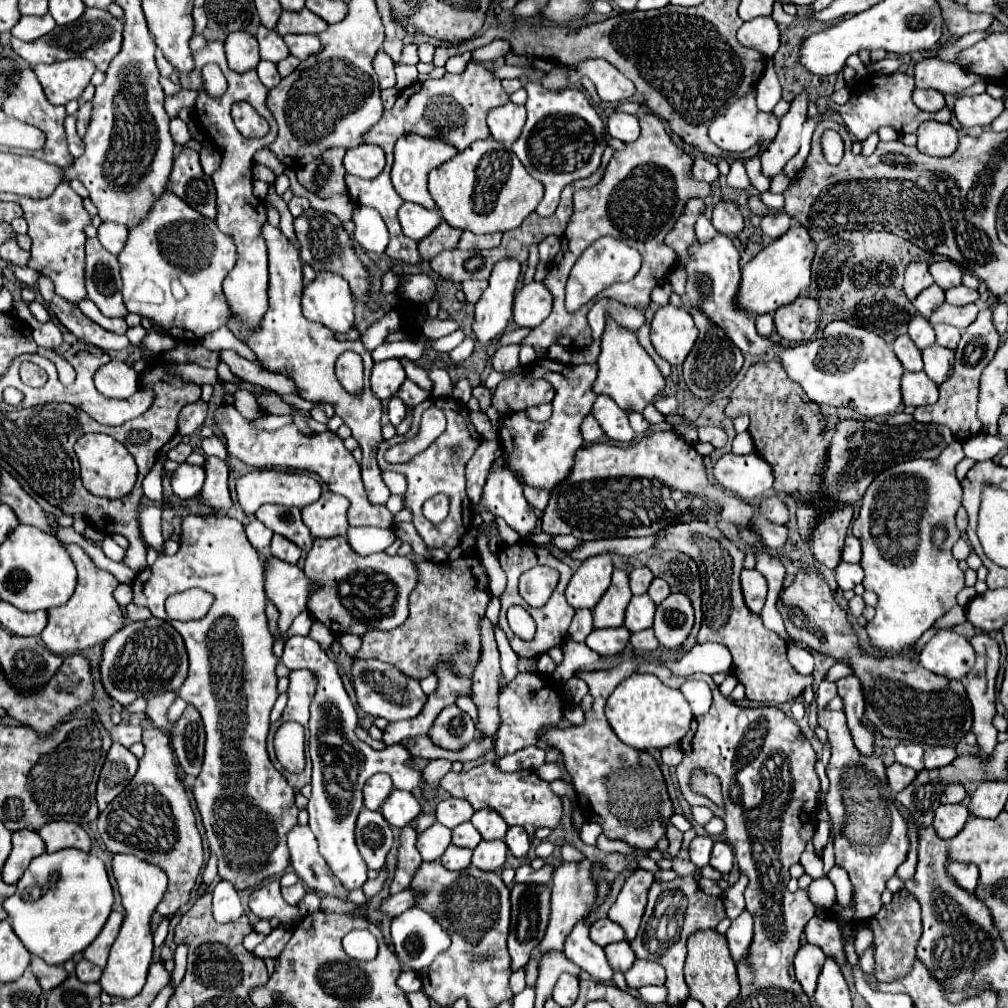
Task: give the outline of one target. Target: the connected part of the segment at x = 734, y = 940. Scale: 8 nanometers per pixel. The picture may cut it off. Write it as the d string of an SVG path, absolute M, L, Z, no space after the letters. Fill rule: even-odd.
M743 911L729 927L727 931L727 941L729 941L729 949L731 949L731 957L737 963L741 963L743 959L747 959L749 955L749 945L753 941L753 917Z

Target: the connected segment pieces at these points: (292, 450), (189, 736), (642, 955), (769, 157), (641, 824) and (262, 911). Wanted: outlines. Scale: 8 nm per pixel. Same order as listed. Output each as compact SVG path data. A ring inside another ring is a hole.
M221 407L215 415L215 421L219 429L225 435L227 453L231 457L241 459L243 463L255 467L255 469L269 469L269 467L281 467L281 469L297 469L297 471L309 471L317 473L323 483L327 483L331 493L339 493L351 501L349 507L349 525L373 525L373 527L393 527L393 513L385 505L373 505L367 499L365 487L361 483L361 467L353 459L351 451L343 445L343 439L337 437L337 433L325 431L321 435L303 435L293 423L277 429L277 431L261 431L255 429L245 417L237 413L235 407Z
M187 707L179 723L171 731L171 743L177 759L189 779L195 779L201 771L203 751L205 751L205 729L201 715L195 707Z
M687 875L687 877L677 877L669 883L653 883L649 889L649 903L643 915L641 931L643 935L637 935L635 941L631 941L631 947L637 955L637 959L649 959L659 963L667 971L667 1003L677 1007L683 1005L683 1001L689 997L687 983L683 979L683 965L687 957L687 939L695 931L701 929L715 929L721 919L725 919L725 907L721 897L707 895L699 889L697 881Z
M801 93L793 99L789 113L781 117L777 137L759 155L761 165L763 165L761 171L765 177L773 177L773 175L781 173L785 163L799 151L801 125L807 119L807 103L809 103L809 97L805 93Z
M625 659L623 663L607 671L577 673L587 681L591 689L593 707L585 713L583 725L571 725L565 729L547 727L543 741L545 745L557 747L563 753L565 769L571 775L583 817L599 823L609 839L621 839L649 851L655 849L659 839L665 837L665 825L673 815L673 803L667 793L667 783L657 759L647 751L637 751L619 741L603 713L605 701L617 687L617 683L635 673L637 667L637 661Z
M269 879L263 885L255 887L249 895L249 907L259 919L277 917L285 925L293 925L301 919L299 909L287 905L285 899L281 897L277 879Z

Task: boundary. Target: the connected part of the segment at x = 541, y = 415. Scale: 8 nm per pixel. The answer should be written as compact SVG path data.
M551 403L528 407L525 415L536 422L544 422L549 419L552 413Z

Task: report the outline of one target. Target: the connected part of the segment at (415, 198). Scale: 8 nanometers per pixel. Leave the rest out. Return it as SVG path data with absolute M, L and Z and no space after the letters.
M403 135L395 145L395 163L393 163L393 171L391 171L391 181L393 181L395 191L403 197L403 201L423 205L425 209L435 209L437 205L427 191L427 175L431 169L443 165L445 161L453 159L455 155L457 155L457 149L449 147L443 141L427 139L421 135Z

